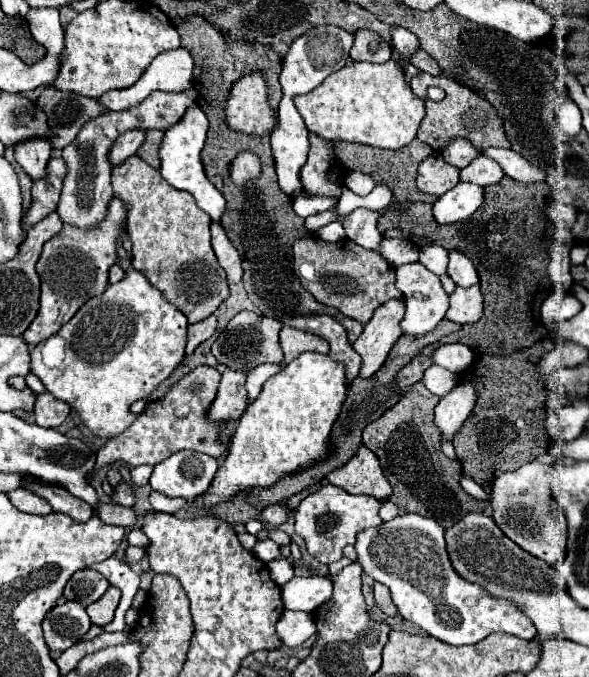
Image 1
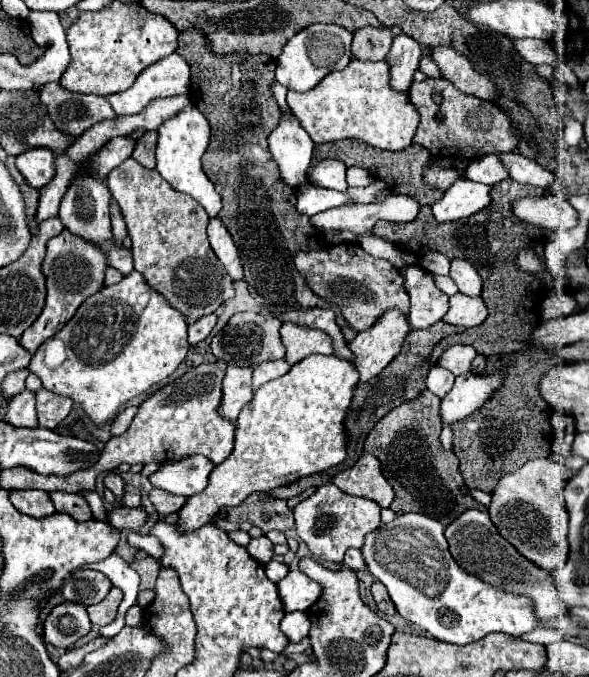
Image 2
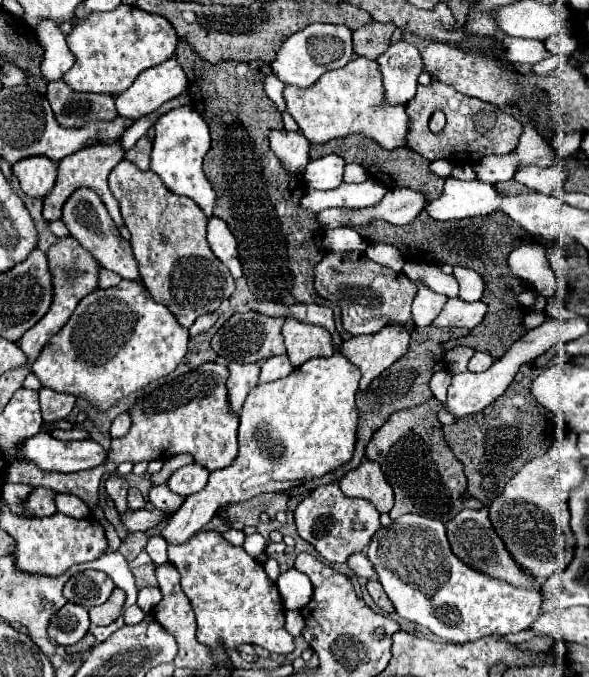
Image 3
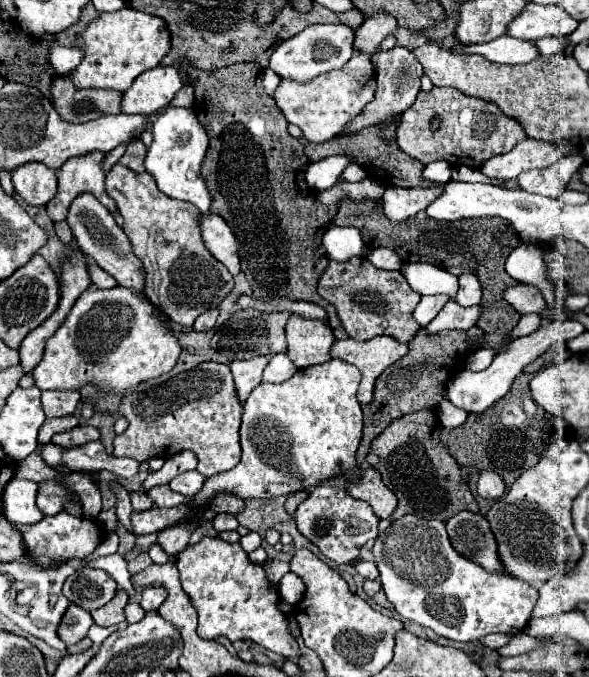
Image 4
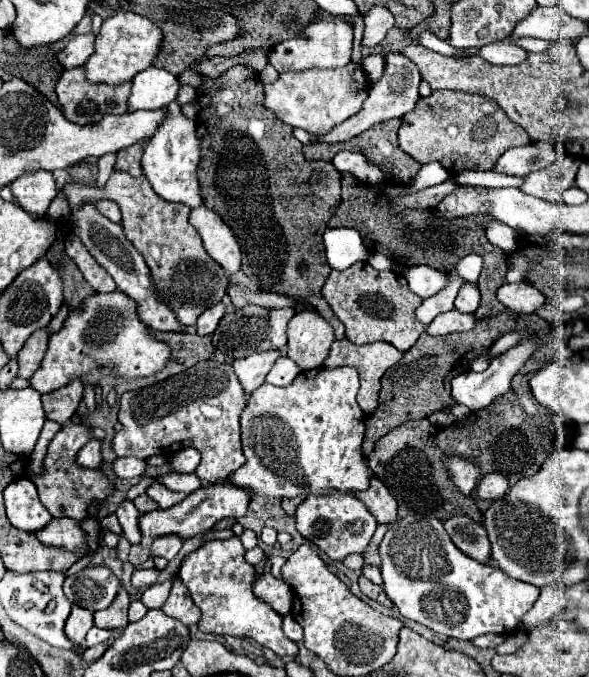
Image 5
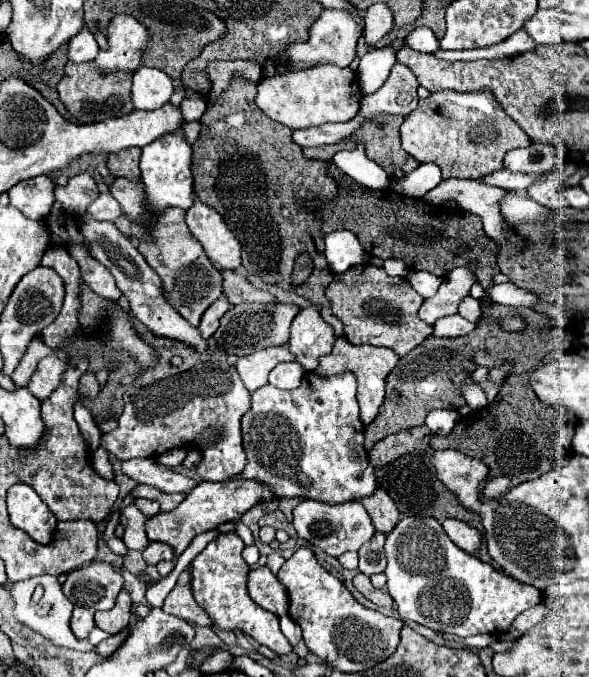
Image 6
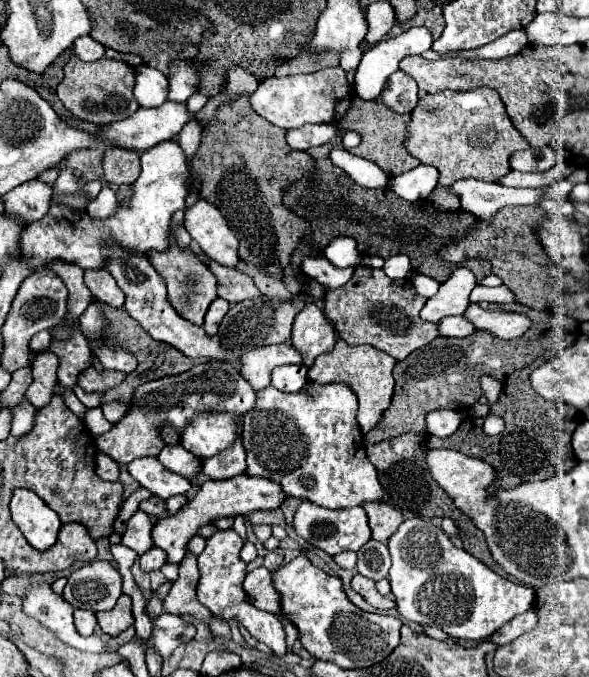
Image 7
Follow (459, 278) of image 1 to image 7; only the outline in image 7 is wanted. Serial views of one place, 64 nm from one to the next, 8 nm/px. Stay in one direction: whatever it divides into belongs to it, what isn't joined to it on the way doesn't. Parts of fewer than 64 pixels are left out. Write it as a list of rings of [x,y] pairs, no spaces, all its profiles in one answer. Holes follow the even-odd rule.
[[[470,302],[464,316],[478,328],[488,330],[498,338],[510,340],[522,336],[530,328],[530,318],[524,314],[510,314],[510,312],[496,312],[482,310],[478,304]]]

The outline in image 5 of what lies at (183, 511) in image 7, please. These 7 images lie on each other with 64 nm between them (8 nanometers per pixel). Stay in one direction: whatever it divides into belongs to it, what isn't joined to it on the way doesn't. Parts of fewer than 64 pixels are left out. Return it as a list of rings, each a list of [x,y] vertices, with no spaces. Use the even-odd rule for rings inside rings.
[[[228,482],[220,484],[208,484],[206,488],[196,490],[194,494],[186,496],[180,504],[166,508],[166,510],[154,510],[140,516],[140,532],[142,536],[164,536],[164,534],[180,534],[182,538],[196,536],[198,532],[210,530],[220,518],[240,518],[246,514],[250,502],[250,494],[242,488],[236,488]]]

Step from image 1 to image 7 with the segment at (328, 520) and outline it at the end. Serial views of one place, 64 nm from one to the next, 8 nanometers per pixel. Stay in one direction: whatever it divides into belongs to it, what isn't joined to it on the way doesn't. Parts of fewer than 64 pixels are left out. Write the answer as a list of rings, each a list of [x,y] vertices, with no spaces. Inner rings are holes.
[[[304,500],[294,516],[294,530],[300,538],[308,540],[312,546],[328,552],[330,556],[336,556],[344,550],[354,550],[358,552],[362,544],[370,540],[370,526],[368,526],[368,516],[362,506],[352,506],[352,508],[340,508],[340,510],[330,510],[330,508],[320,508],[308,500]]]

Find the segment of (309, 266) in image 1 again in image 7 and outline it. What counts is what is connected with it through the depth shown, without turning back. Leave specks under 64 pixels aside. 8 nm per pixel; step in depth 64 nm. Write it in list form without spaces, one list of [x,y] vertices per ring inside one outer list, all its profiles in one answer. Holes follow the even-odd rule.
[[[356,266],[352,278],[324,296],[324,314],[334,322],[336,332],[348,344],[370,344],[388,352],[396,360],[404,360],[412,350],[432,342],[438,326],[420,320],[426,298],[420,296],[410,280],[392,280],[380,268]]]

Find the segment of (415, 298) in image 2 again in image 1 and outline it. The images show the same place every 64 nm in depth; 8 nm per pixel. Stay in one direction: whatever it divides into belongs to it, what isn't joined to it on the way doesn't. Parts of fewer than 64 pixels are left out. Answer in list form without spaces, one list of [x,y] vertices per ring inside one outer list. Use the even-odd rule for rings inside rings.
[[[414,262],[414,264],[396,268],[396,288],[402,290],[404,302],[406,302],[406,314],[402,318],[404,334],[420,336],[434,330],[448,310],[448,294],[442,290],[440,278],[434,272],[430,272],[424,264]]]

